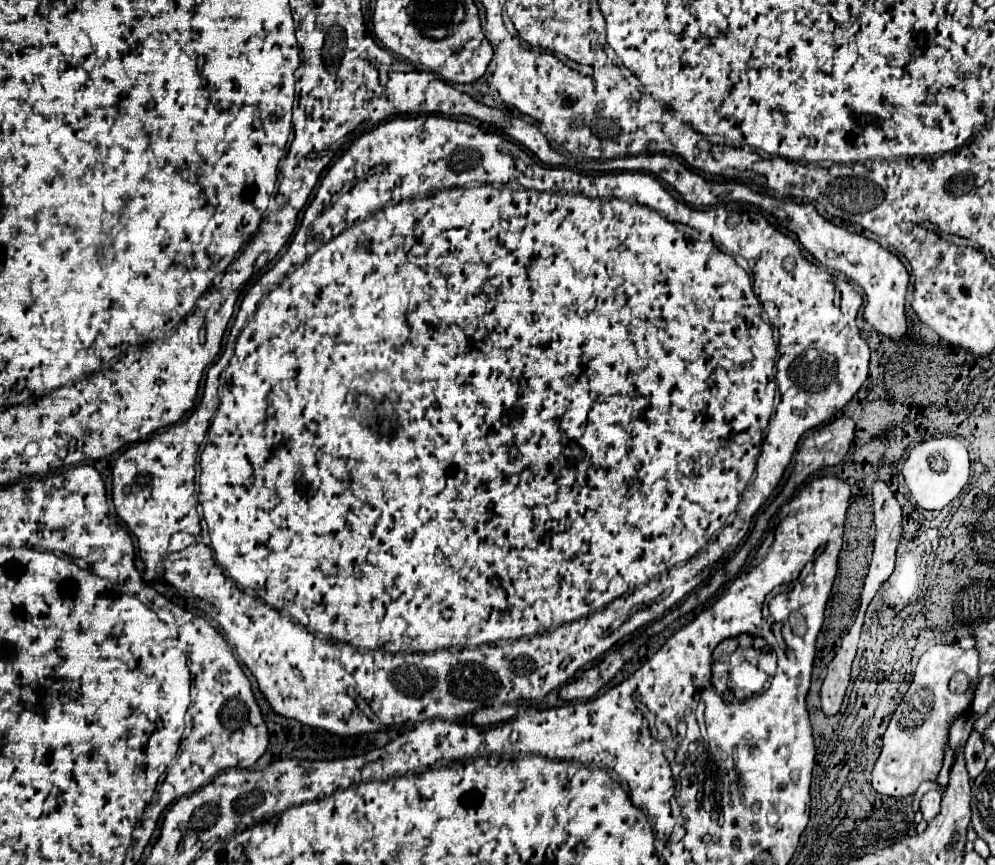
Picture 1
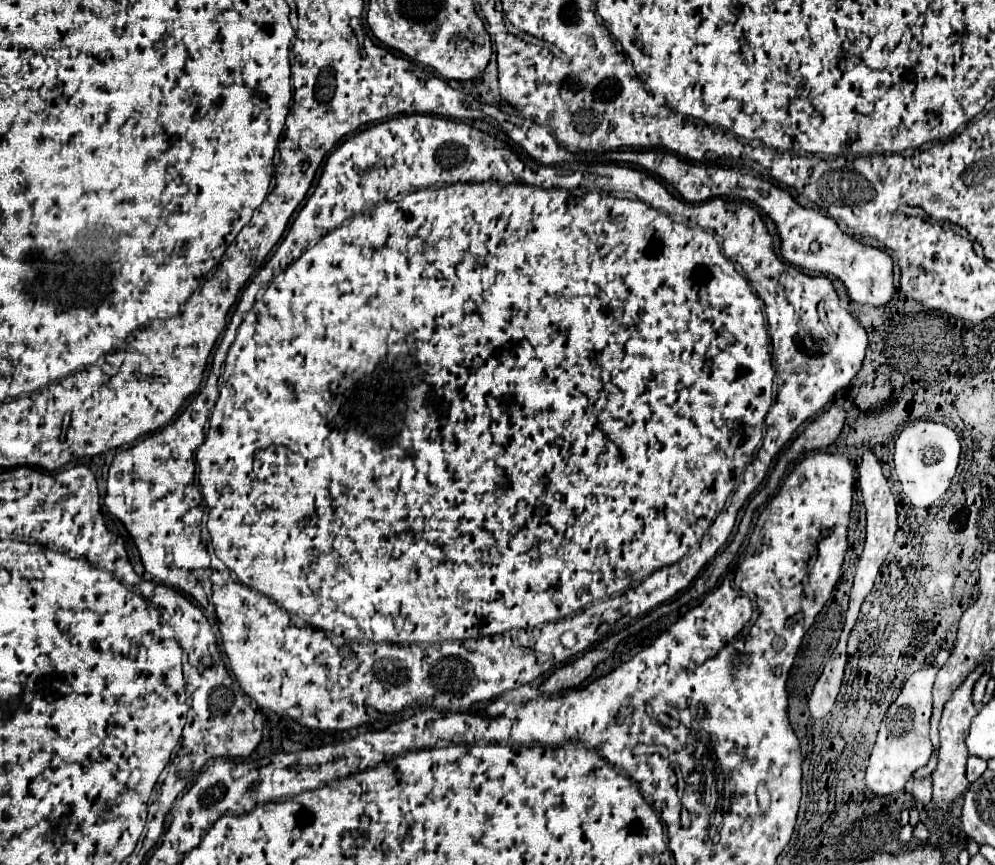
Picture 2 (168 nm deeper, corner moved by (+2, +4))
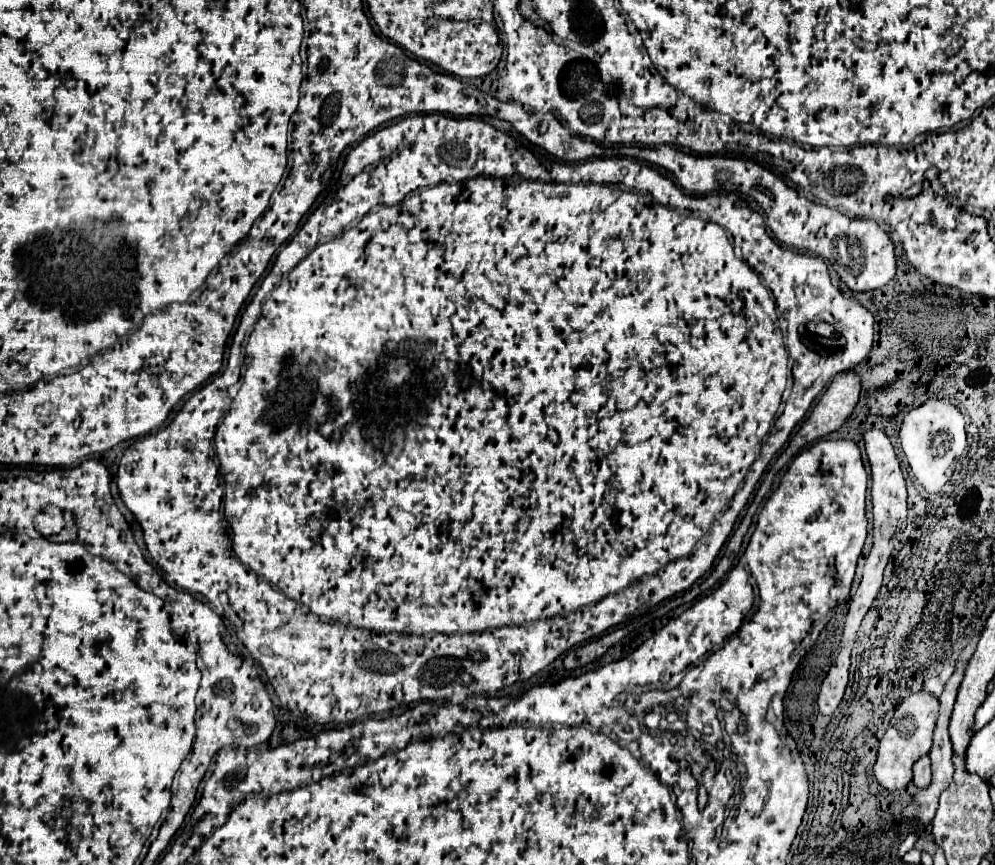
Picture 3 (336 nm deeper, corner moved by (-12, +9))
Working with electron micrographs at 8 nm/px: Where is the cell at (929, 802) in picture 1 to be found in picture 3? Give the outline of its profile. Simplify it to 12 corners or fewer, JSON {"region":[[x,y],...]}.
{"region":[[922,756],[914,764],[914,784],[930,786],[930,758]]}

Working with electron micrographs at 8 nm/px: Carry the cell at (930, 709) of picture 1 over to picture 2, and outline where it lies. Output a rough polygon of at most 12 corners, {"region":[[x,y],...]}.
{"region":[[936,667],[904,683],[880,725],[866,787],[902,791],[932,755]]}

